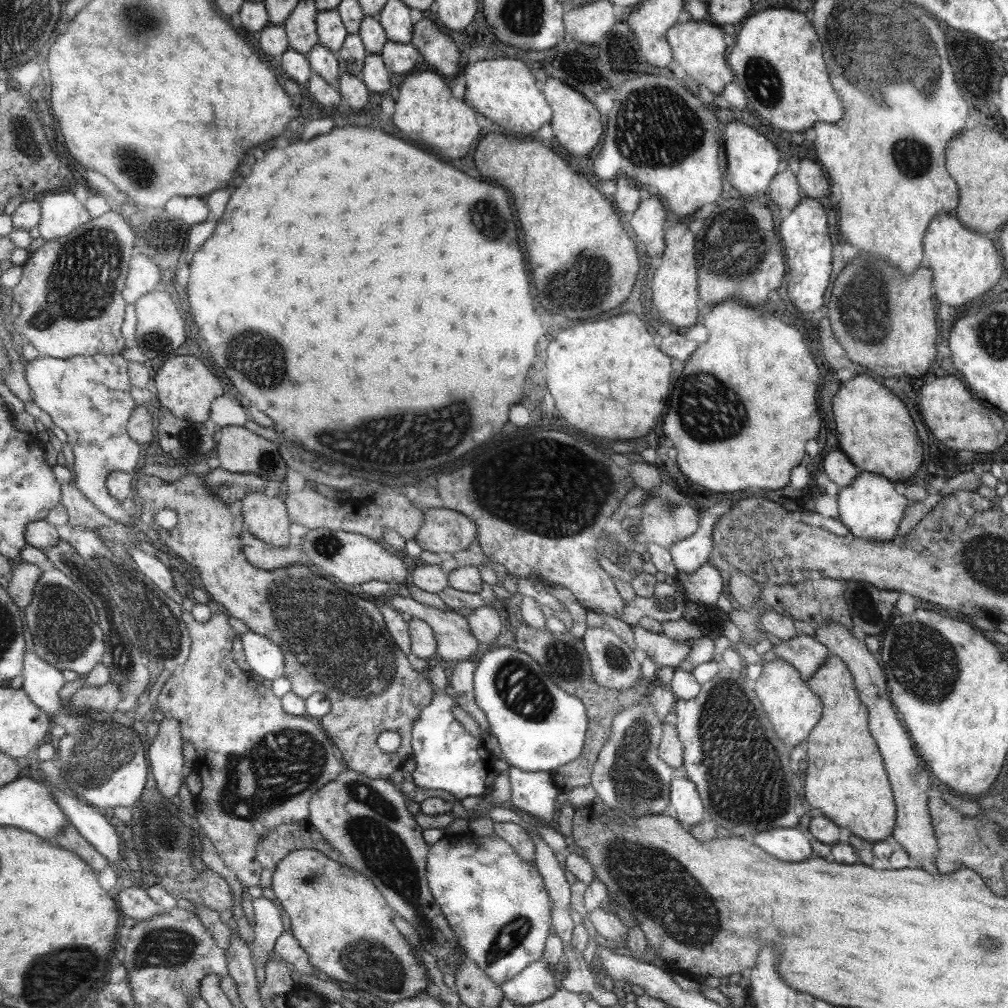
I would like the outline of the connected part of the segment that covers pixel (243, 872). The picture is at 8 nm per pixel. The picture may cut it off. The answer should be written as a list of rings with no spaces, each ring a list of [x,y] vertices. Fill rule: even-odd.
[[[184,610],[182,619],[188,628],[191,652],[185,664],[171,670],[172,676],[158,694],[158,708],[165,718],[174,718],[180,722],[181,736],[197,750],[194,771],[200,776],[203,787],[194,798],[194,804],[200,828],[240,884],[245,888],[259,886],[263,869],[257,859],[256,847],[262,835],[280,824],[308,820],[309,802],[313,795],[338,778],[349,766],[338,758],[340,752],[336,750],[336,745],[332,744],[333,741],[318,724],[314,726],[309,717],[302,718],[287,713],[284,705],[280,704],[280,698],[266,698],[268,690],[248,678],[248,674],[236,666],[232,656],[232,640],[236,634],[224,614],[214,613],[211,620],[203,624]],[[266,742],[278,742],[278,748],[264,748],[262,744]]]

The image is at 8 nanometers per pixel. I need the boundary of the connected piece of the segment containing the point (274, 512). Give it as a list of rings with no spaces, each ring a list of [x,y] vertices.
[[[248,492],[241,502],[243,520],[258,540],[274,548],[286,548],[292,543],[288,532],[290,520],[281,495],[268,498],[262,492]]]

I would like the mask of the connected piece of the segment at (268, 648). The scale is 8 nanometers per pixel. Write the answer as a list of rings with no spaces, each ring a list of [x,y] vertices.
[[[254,632],[241,635],[246,661],[257,678],[276,680],[285,674],[284,654],[278,645]]]

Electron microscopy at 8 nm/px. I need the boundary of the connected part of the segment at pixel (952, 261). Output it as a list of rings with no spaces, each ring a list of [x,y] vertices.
[[[954,213],[937,215],[929,224],[925,234],[925,254],[930,269],[934,271],[938,302],[943,310],[946,306],[958,308],[966,302],[986,294],[1004,274],[1002,258],[994,248],[992,240],[974,234]]]

